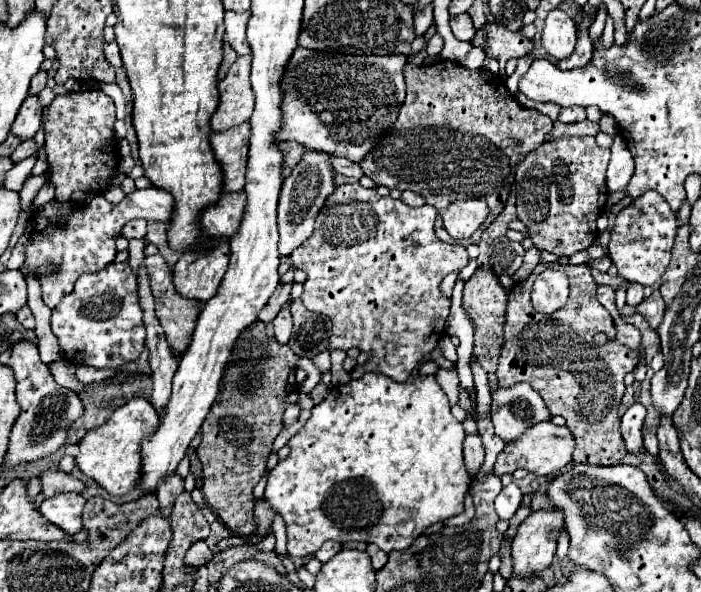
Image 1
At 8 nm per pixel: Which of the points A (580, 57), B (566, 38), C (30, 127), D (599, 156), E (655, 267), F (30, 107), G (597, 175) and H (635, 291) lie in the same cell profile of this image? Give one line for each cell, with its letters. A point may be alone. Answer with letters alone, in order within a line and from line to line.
A
B
C F
D G
E
H

